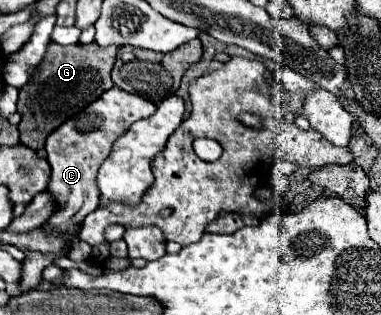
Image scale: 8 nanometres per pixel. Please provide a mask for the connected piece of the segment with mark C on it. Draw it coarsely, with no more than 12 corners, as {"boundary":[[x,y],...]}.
{"boundary":[[103,92],[45,140],[51,224],[75,238],[99,206],[111,144],[155,104]]}

